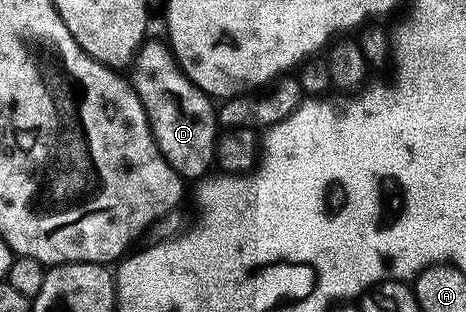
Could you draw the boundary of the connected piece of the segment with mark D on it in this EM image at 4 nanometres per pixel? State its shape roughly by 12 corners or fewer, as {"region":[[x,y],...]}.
{"region":[[143,42],[132,85],[164,160],[205,179],[215,99],[167,43]]}

